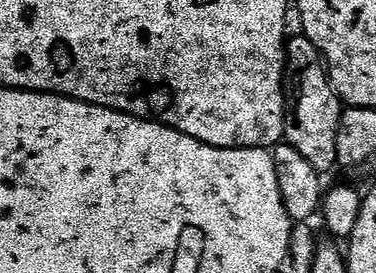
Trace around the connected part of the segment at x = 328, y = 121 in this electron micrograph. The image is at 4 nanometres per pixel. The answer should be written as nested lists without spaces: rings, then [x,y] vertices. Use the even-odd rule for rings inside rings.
[[[304,35],[291,36],[286,42],[286,136],[285,144],[291,145],[321,175],[327,175],[338,165],[336,139],[344,102],[330,83],[329,72],[319,53]]]

